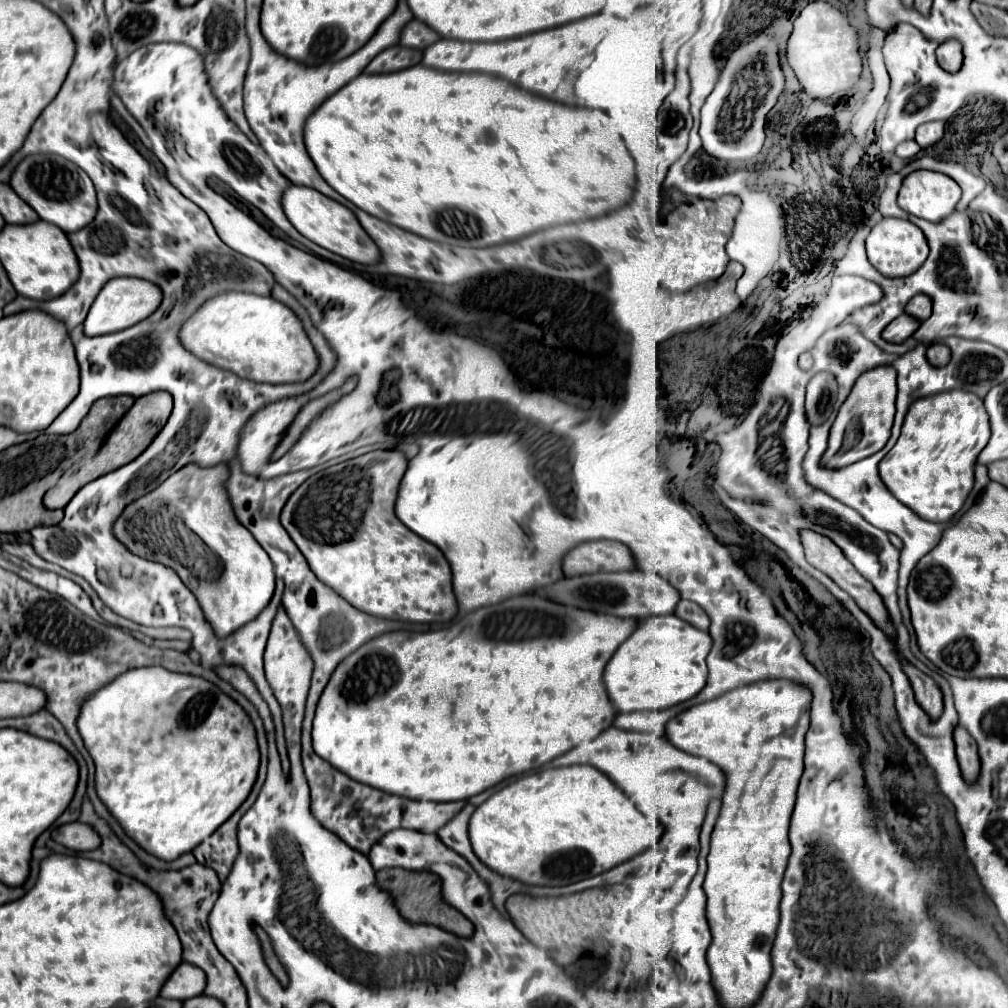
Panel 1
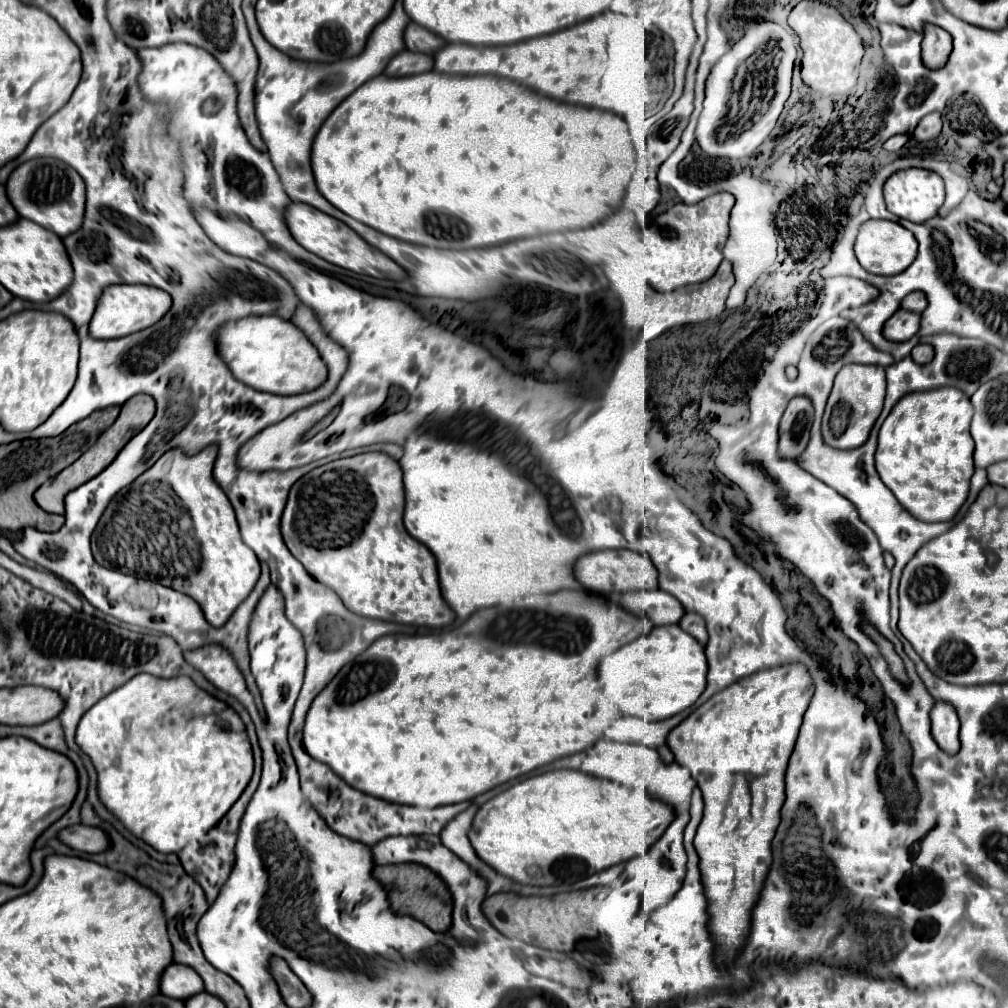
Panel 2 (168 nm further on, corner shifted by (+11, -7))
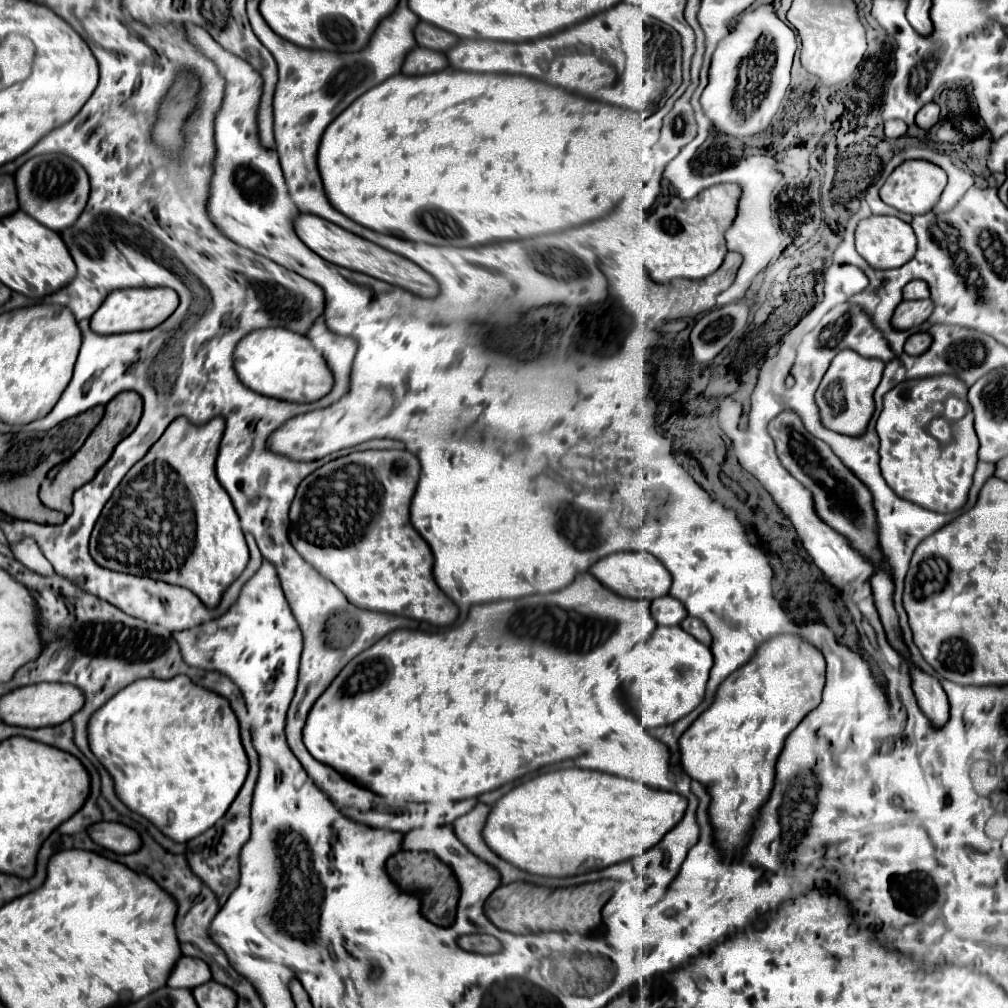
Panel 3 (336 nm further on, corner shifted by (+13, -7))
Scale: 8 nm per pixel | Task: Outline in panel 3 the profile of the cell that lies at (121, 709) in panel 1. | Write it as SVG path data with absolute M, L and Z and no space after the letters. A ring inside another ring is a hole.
M188 676L170 680L146 678L128 684L92 714L88 742L94 756L110 772L116 796L132 812L144 816L164 836L180 844L200 836L226 814L248 774L248 758L230 702L194 684ZM192 718L198 718L198 722L190 724Z

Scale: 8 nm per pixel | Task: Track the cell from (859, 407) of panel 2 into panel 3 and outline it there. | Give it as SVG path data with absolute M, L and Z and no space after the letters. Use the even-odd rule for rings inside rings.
M842 350L832 360L820 388L816 394L816 404L820 408L822 426L844 436L864 434L868 420L874 414L874 390L878 388L884 371L884 362L874 358L862 358L854 350ZM838 388L842 390L842 404L838 404Z

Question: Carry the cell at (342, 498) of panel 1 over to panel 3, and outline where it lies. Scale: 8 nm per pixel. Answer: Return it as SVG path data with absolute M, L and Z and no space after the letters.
M366 450L336 458L300 482L290 506L288 538L296 552L324 578L334 582L354 606L448 626L456 620L458 608L434 582L430 546L410 524L408 510L418 474L418 458L408 450Z

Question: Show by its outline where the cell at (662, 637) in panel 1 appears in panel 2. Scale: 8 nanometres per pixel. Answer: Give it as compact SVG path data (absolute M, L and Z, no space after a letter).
M672 624L656 626L650 634L606 656L598 666L598 680L602 690L608 692L626 714L646 722L658 722L690 708L698 700L706 688L706 672L704 646L678 624Z

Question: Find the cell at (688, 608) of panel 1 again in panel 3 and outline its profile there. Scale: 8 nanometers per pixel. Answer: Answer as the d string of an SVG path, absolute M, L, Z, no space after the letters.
M686 616L682 622L680 622L680 628L684 628L688 634L692 634L696 640L700 640L702 644L706 644L706 646L710 646L710 632L706 630L706 626L698 620L698 618L694 618L694 616Z

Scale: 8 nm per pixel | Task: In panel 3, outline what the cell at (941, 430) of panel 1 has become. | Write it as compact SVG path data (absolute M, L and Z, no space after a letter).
M938 376L902 382L886 394L884 410L876 422L879 466L884 480L900 498L940 514L966 504L978 462L978 438L966 392L968 388L958 378Z

